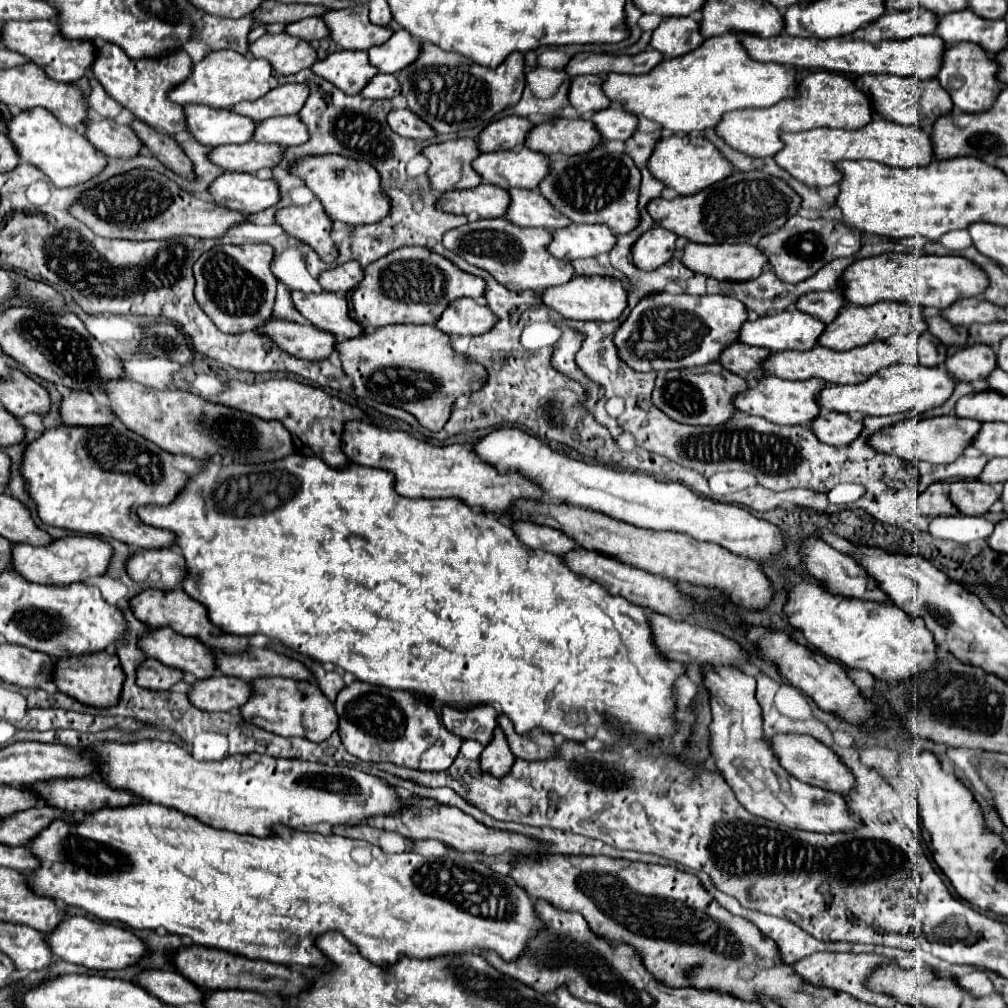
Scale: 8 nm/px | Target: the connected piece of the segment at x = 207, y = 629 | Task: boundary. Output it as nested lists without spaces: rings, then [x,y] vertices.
[[[181,587],[173,589],[173,591],[161,591],[161,589],[143,589],[139,595],[129,599],[129,605],[135,613],[135,617],[145,623],[151,629],[159,629],[159,627],[171,627],[177,633],[185,635],[185,637],[193,637],[199,639],[203,645],[207,645],[209,649],[215,651],[223,651],[223,653],[239,653],[249,645],[249,637],[239,637],[239,635],[231,635],[225,633],[221,629],[217,629],[215,625],[211,625],[207,611],[201,603],[197,603],[195,599],[187,597],[187,593],[183,593]]]

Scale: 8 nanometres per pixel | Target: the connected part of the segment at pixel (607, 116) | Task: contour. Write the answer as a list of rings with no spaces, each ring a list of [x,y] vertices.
[[[607,107],[599,113],[595,113],[591,121],[595,123],[599,133],[607,141],[611,141],[611,139],[627,141],[629,137],[633,137],[633,133],[637,131],[637,123],[639,123],[637,115],[627,113],[625,109],[619,109],[619,107]]]

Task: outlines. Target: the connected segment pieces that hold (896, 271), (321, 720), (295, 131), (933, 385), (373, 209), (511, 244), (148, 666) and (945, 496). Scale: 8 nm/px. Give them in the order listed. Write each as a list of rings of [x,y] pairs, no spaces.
[[[891,253],[869,259],[859,259],[843,275],[845,299],[853,305],[875,305],[879,301],[901,301],[923,307],[947,309],[959,299],[981,295],[989,287],[989,275],[965,257],[937,257]]]
[[[261,677],[251,681],[251,687],[253,693],[241,707],[241,715],[247,723],[281,737],[305,737],[311,741],[325,741],[333,731],[337,731],[337,713],[333,703],[323,695],[317,683],[293,681],[287,677]]]
[[[299,115],[271,117],[259,123],[259,129],[255,131],[253,139],[259,143],[279,143],[283,147],[291,147],[309,141],[309,131],[305,123],[299,119]]]
[[[905,359],[899,363],[875,373],[871,381],[863,385],[829,385],[823,389],[823,397],[819,397],[819,405],[837,413],[863,413],[863,415],[895,415],[895,413],[915,413],[923,415],[931,409],[941,407],[955,389],[955,379],[941,367],[927,365],[910,365]]]
[[[317,155],[299,161],[293,167],[293,173],[299,175],[317,195],[333,221],[343,221],[347,225],[367,225],[381,221],[389,213],[389,197],[381,189],[379,173],[365,161],[353,161],[343,155]]]
[[[501,217],[501,219],[481,219],[481,221],[475,221],[475,223],[467,223],[467,225],[461,225],[461,227],[457,227],[457,229],[451,229],[451,231],[447,231],[447,233],[443,235],[443,245],[445,245],[445,249],[459,253],[467,263],[489,271],[501,285],[505,285],[505,287],[511,289],[511,291],[525,291],[525,289],[545,291],[545,289],[549,289],[549,287],[563,285],[563,283],[571,281],[571,279],[575,277],[575,269],[573,269],[573,265],[571,265],[569,261],[555,259],[555,257],[547,251],[547,245],[549,245],[551,241],[553,241],[551,231],[547,231],[547,229],[525,229],[525,227],[513,225],[513,223],[507,221],[505,217]]]
[[[145,657],[137,667],[137,685],[143,689],[153,691],[167,691],[171,685],[179,683],[183,679],[183,673],[179,669],[171,669],[163,665],[161,661],[155,661],[151,657]]]
[[[933,483],[931,487],[927,487],[927,491],[919,495],[917,505],[919,505],[919,511],[923,515],[931,515],[931,517],[959,513],[959,509],[949,499],[949,489],[945,483]]]

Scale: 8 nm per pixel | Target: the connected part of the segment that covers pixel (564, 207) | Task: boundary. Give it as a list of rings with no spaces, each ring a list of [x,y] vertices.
[[[603,147],[593,149],[585,157],[557,157],[551,173],[541,181],[539,193],[555,205],[573,223],[605,223],[617,235],[633,231],[639,221],[639,185],[641,173],[629,155],[607,153]]]

